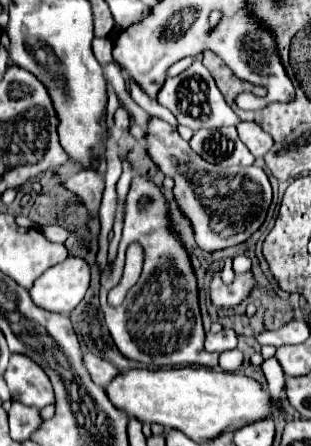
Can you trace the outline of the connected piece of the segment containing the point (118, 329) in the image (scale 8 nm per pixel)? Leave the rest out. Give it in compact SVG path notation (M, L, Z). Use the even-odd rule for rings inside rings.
M133 178L133 184L127 192L127 198L125 198L125 228L123 228L123 236L121 236L121 242L119 242L119 254L117 254L115 270L113 272L105 270L105 274L101 278L99 298L101 298L101 310L103 310L103 316L105 316L105 324L111 332L111 338L125 358L147 364L147 366L157 366L157 368L163 368L163 366L209 366L209 368L215 368L217 366L219 354L211 354L203 348L203 340L205 340L203 330L197 330L197 332L191 330L191 316L201 316L199 288L197 288L197 276L195 276L193 266L191 266L191 256L185 250L185 246L181 244L179 234L171 226L169 204L167 204L161 188L157 184L153 184L149 178ZM143 194L151 194L151 200L153 200L151 210L139 210L137 208L137 200ZM131 242L139 242L145 248L145 266L143 266L141 278L127 292L121 306L109 306L107 304L107 292L111 288L115 288L121 280L123 266L125 266L125 248Z

